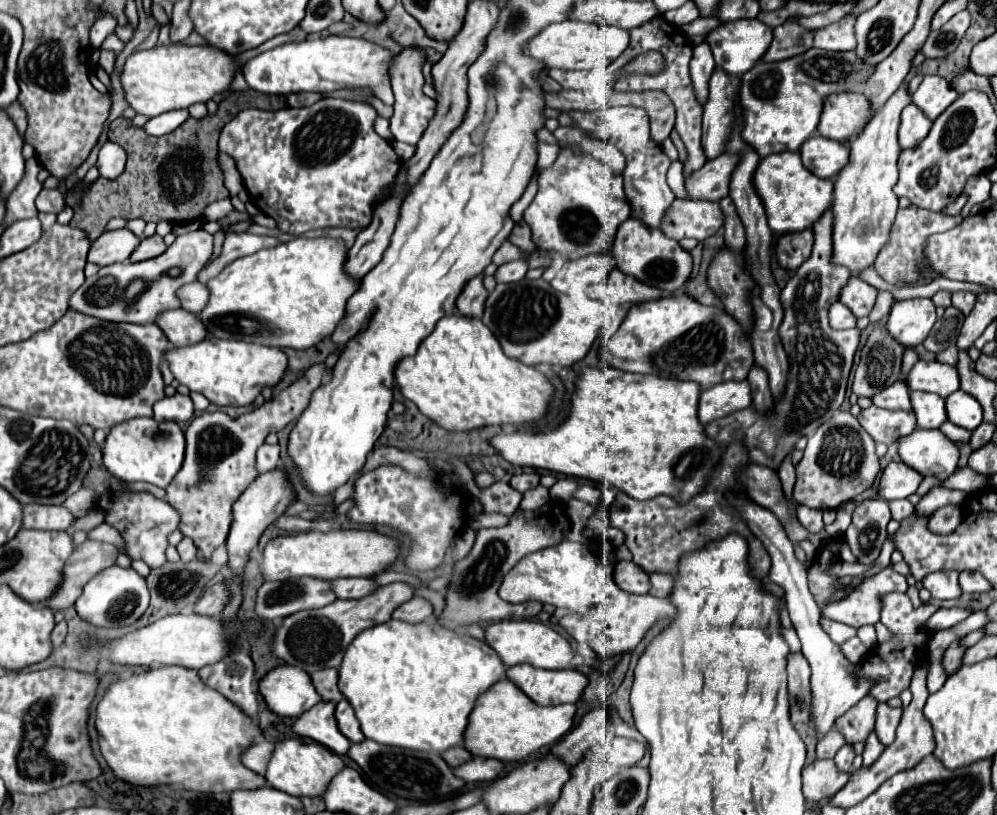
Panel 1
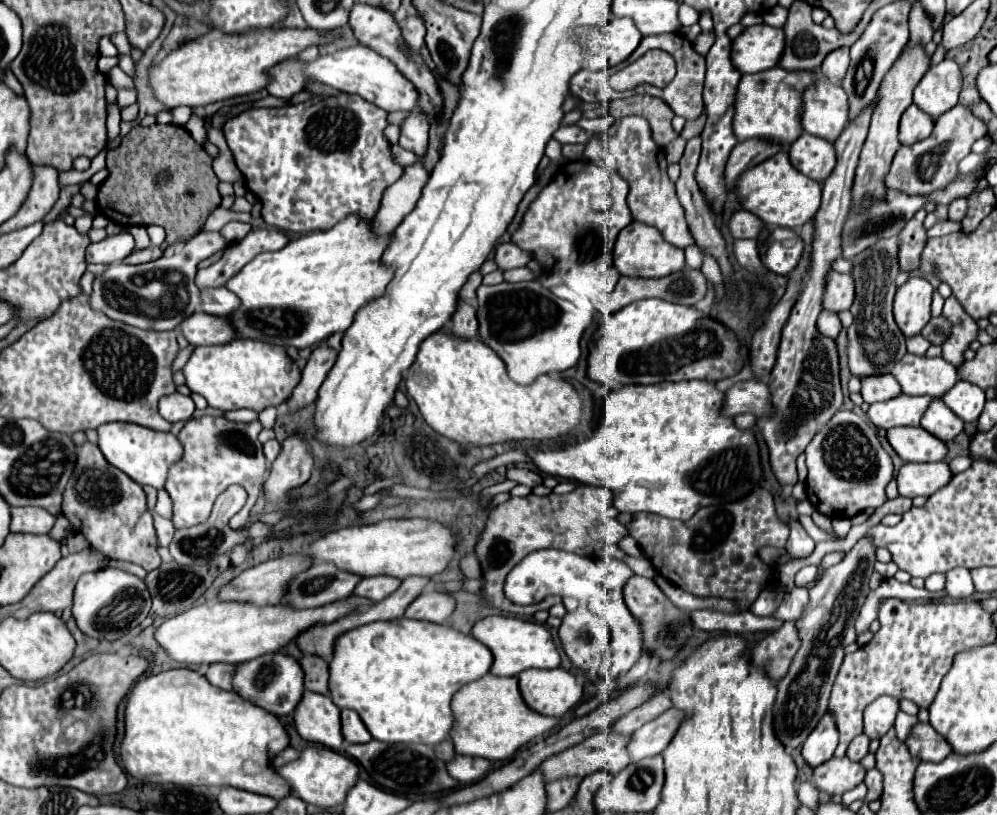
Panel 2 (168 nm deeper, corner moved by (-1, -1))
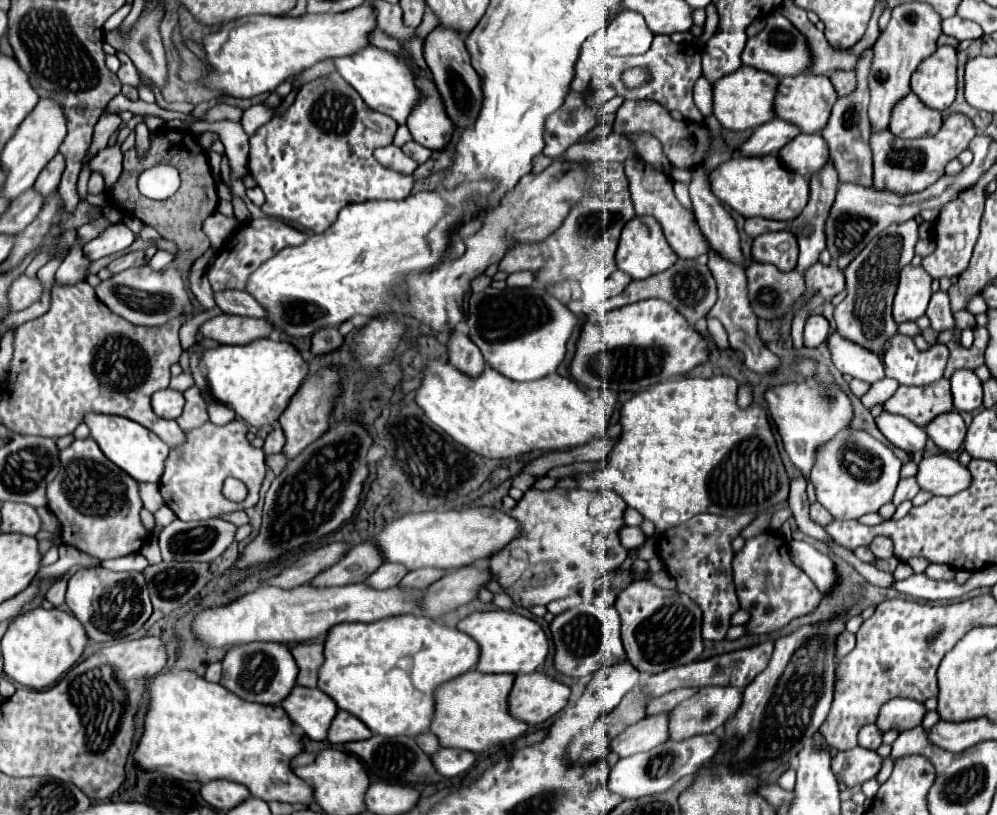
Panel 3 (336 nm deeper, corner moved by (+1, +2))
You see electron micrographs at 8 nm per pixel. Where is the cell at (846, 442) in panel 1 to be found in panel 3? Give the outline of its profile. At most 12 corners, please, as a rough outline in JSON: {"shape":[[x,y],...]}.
{"shape":[[846,429],[818,451],[810,481],[832,517],[892,501],[900,459]]}

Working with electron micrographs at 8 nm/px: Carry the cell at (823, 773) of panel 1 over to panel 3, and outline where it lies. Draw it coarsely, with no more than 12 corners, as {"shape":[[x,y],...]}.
{"shape":[[854,747],[832,755],[832,771],[854,787],[876,777],[882,757]]}

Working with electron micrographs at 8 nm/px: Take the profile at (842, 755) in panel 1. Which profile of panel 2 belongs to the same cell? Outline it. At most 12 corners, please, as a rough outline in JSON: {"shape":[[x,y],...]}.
{"shape":[[856,736],[850,742],[846,756],[860,762],[868,752],[868,736]]}

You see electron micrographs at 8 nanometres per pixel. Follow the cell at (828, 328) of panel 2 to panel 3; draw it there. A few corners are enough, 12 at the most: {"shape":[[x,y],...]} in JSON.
{"shape":[[822,315],[804,325],[804,345],[818,347],[826,341],[830,325]]}

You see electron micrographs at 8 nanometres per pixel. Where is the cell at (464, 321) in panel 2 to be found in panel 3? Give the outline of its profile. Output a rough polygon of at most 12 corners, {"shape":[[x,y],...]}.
{"shape":[[456,331],[448,359],[458,371],[478,377],[486,363],[468,335]]}

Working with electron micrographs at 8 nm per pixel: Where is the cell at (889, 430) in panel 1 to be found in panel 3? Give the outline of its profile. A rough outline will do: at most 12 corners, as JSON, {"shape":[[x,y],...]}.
{"shape":[[950,381],[900,385],[884,409],[918,427],[954,409]]}

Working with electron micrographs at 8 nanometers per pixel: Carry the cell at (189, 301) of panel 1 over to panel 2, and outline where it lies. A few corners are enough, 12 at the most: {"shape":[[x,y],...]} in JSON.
{"shape":[[224,288],[200,290],[202,312],[226,316],[240,298]]}

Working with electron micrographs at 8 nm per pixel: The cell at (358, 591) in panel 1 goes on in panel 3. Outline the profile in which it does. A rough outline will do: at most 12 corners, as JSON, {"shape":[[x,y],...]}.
{"shape":[[382,563],[366,583],[388,589],[402,581],[406,567]]}

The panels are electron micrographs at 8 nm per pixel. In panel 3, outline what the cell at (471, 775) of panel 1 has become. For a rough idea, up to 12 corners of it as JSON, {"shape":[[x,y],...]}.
{"shape":[[440,747],[430,759],[448,779],[476,763],[474,753]]}

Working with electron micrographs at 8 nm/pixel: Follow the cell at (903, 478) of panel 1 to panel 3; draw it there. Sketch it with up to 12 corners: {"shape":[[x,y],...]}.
{"shape":[[946,453],[922,459],[916,479],[932,495],[970,487],[968,467]]}

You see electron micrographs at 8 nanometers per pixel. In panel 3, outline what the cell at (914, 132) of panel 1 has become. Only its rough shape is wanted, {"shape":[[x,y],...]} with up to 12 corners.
{"shape":[[914,93],[890,115],[890,133],[904,139],[936,135],[942,115]]}

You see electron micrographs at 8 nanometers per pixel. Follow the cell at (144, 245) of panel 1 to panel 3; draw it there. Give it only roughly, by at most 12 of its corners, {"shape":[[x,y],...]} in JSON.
{"shape":[[144,251],[114,259],[108,271],[120,273],[144,265]]}

